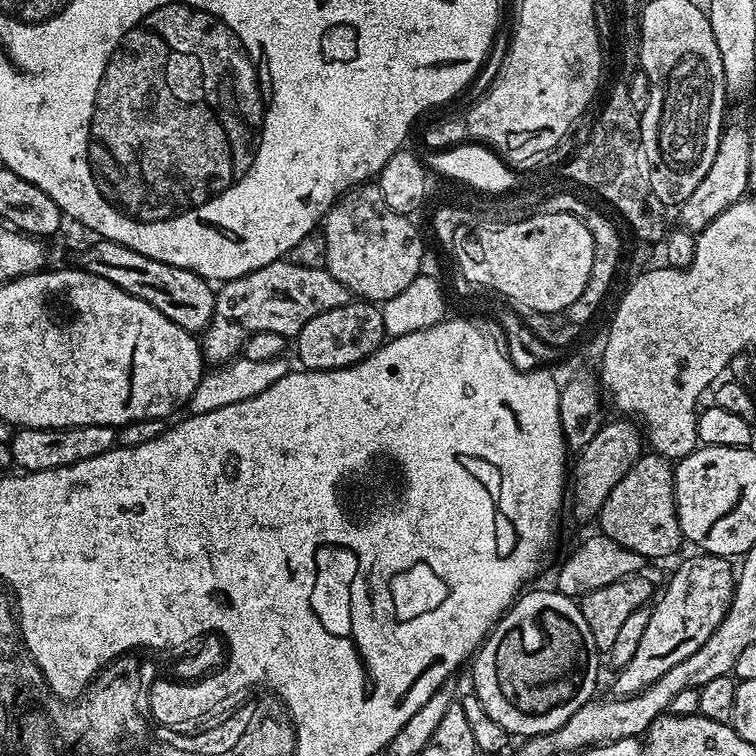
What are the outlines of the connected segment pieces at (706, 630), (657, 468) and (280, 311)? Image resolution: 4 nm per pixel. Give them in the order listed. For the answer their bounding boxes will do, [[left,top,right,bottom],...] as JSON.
[[611,554,734,696],[599,454,684,561],[202,259,350,365]]

